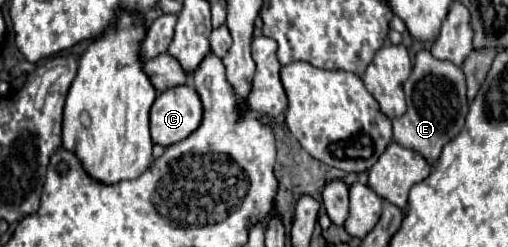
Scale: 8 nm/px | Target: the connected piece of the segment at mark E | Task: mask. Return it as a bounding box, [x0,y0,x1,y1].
[393,50,469,164]

